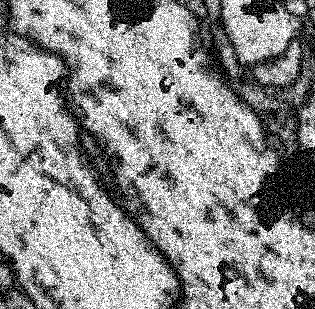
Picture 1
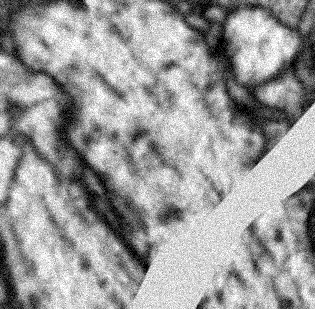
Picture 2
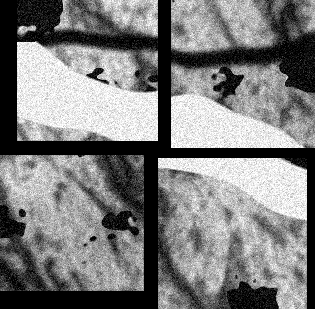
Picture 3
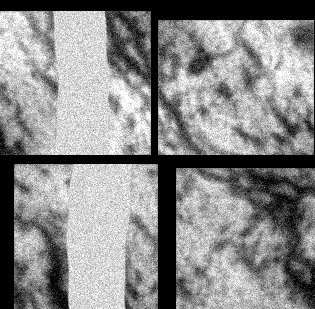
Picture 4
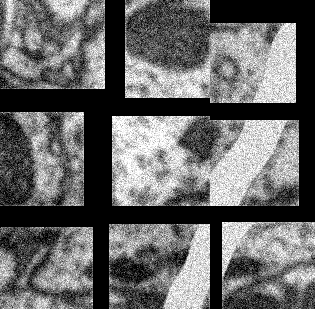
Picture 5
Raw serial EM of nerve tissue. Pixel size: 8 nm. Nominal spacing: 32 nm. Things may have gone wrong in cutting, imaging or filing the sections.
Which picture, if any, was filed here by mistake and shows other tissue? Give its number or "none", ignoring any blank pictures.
5

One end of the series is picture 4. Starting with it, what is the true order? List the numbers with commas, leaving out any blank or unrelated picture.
4, 2, 3, 1

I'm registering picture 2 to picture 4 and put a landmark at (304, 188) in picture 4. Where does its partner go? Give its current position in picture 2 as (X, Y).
(232, 12)

